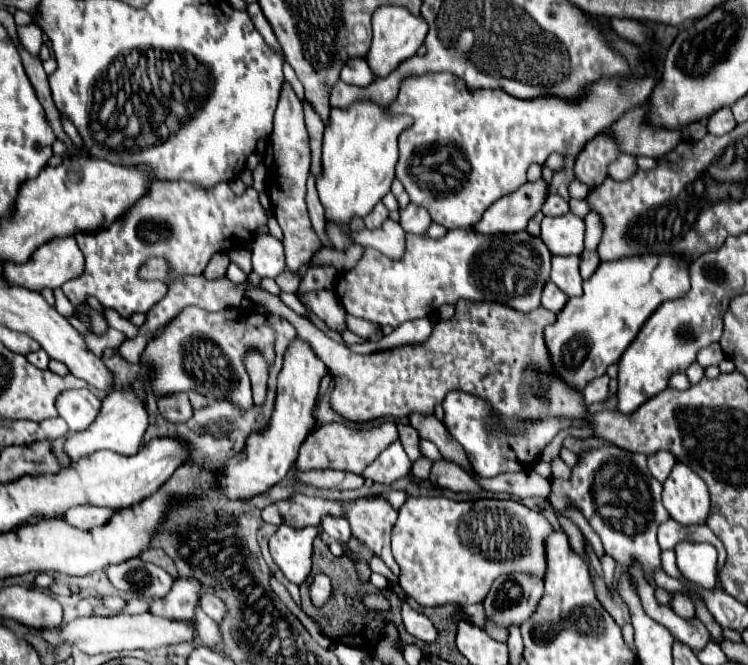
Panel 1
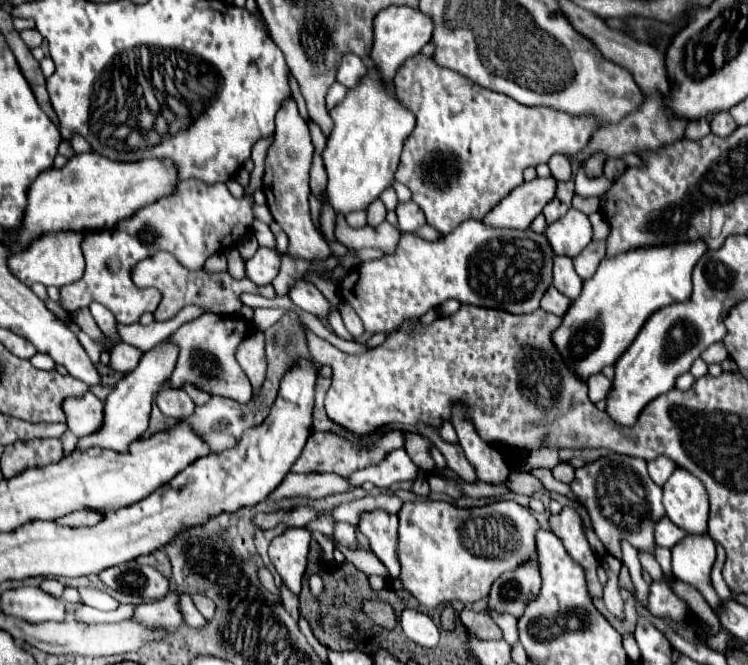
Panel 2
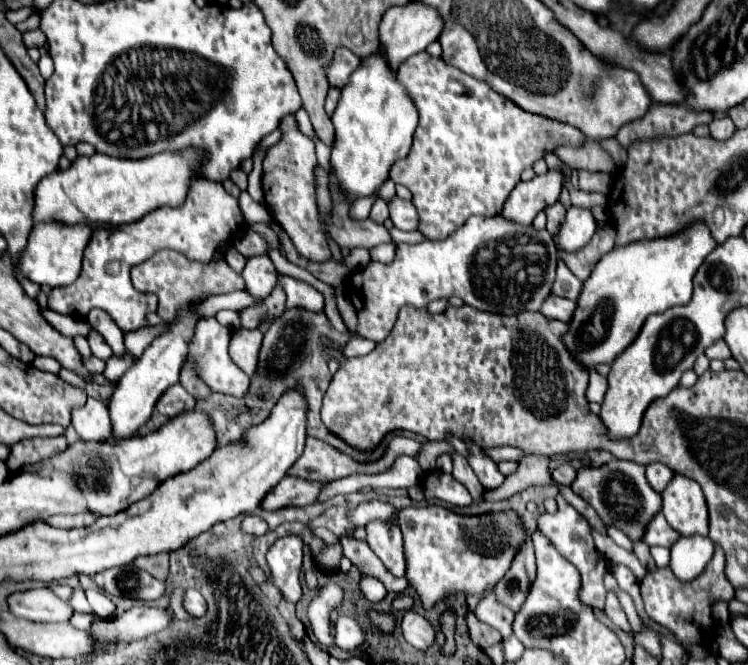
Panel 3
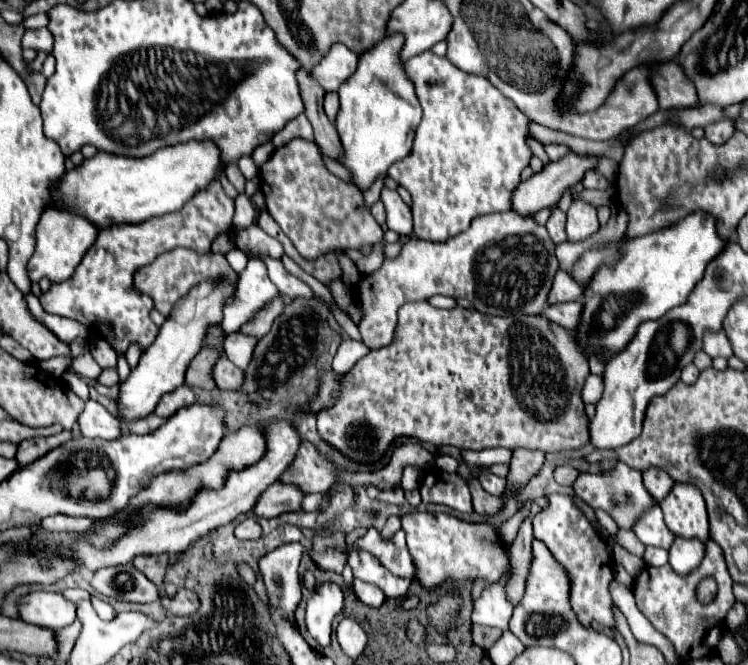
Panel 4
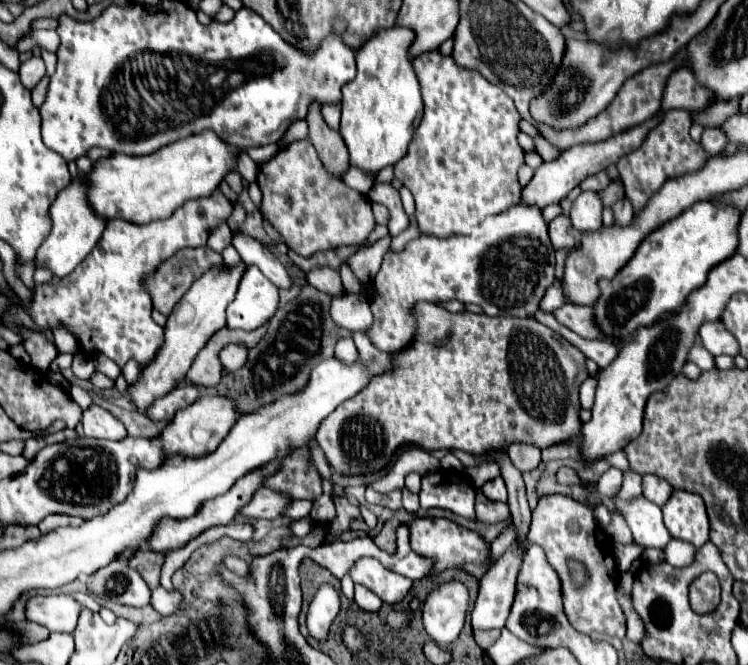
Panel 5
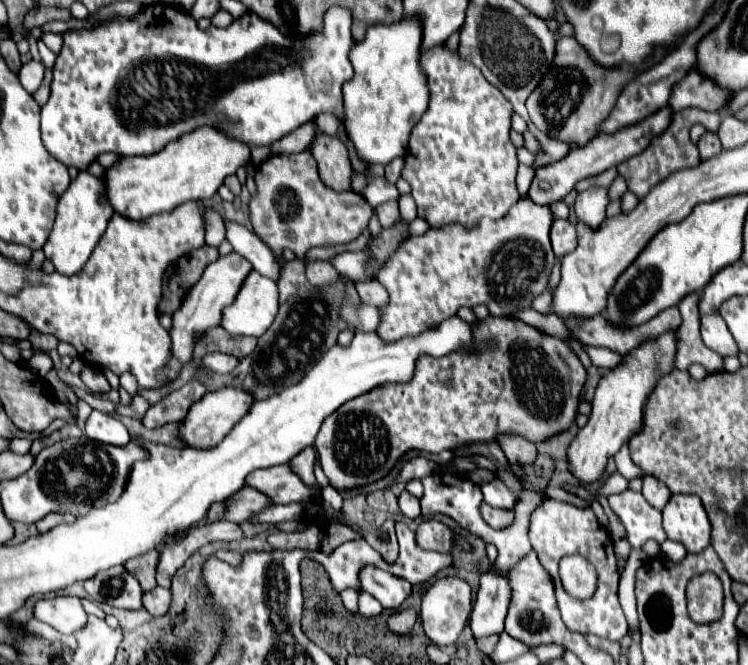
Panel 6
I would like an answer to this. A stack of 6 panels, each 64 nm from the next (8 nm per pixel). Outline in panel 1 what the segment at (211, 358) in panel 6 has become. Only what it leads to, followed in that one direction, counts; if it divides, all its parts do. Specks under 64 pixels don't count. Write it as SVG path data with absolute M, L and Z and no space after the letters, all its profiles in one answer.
M250 352L246 356L246 368L252 380L252 392L254 392L254 404L262 406L266 402L266 384L268 384L268 364L258 352Z

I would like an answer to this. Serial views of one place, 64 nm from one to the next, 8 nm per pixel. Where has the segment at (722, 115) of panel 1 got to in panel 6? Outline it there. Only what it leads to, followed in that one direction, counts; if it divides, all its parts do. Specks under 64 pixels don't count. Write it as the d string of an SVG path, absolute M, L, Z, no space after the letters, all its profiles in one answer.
M706 130L706 132L702 134L702 138L698 140L698 150L700 150L700 158L702 158L702 160L708 160L708 158L720 154L720 152L722 152L722 144L720 144L718 134Z

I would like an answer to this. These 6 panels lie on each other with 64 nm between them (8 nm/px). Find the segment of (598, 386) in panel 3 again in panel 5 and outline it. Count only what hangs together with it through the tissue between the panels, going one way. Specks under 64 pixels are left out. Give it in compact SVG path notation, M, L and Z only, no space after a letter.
M588 377L580 386L579 398L582 409L591 409L594 404L597 388L597 378Z

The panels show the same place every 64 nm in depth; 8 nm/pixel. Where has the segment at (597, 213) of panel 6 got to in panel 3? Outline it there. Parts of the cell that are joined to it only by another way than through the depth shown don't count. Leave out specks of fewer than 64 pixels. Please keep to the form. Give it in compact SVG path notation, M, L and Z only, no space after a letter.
M570 208L564 224L560 224L558 234L554 236L556 248L566 252L576 252L584 248L596 232L596 220L586 208Z

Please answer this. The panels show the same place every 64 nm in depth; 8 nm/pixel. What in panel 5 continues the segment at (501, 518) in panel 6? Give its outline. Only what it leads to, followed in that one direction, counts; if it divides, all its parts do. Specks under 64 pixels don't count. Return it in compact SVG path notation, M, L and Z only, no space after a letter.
M476 488L476 516L478 516L478 520L494 524L494 522L506 520L508 514L510 514L510 510L508 510L506 502L488 500L484 496L484 492L480 488Z

